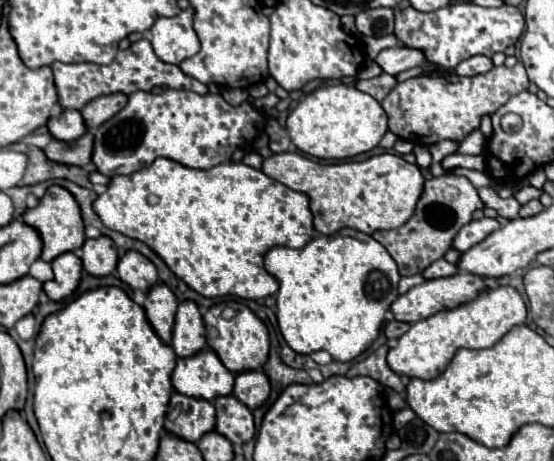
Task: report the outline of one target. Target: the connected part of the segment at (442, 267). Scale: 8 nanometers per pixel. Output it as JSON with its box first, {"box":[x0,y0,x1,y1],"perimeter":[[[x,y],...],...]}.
{"box":[422,259,458,279],"perimeter":[[[438,259],[438,261],[434,261],[430,267],[426,267],[424,269],[424,273],[422,273],[422,277],[424,279],[436,279],[436,277],[450,277],[450,275],[454,275],[458,269],[456,269],[456,265],[452,265],[452,263],[448,263],[446,259]]]}

